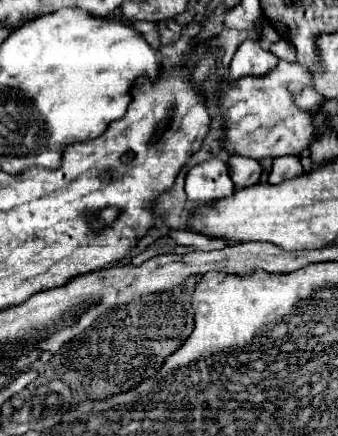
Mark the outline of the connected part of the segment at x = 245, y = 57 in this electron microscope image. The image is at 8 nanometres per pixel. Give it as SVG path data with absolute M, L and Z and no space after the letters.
M246 39L238 47L230 63L230 81L238 81L238 77L246 77L246 75L264 77L276 65L278 65L278 59L270 51L264 51L258 39Z

